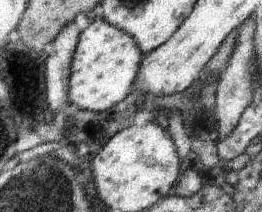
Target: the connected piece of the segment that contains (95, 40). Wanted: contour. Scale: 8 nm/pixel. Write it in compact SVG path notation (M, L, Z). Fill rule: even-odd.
M98 18L92 22L84 22L71 63L67 93L69 102L78 105L79 109L97 112L106 111L120 103L134 91L143 57L133 37L110 25L106 20Z

